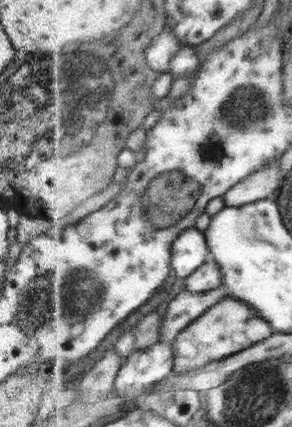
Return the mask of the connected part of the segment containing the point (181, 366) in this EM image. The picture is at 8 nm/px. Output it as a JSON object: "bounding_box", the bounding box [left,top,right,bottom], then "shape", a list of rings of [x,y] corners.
{"bounding_box":[171,298,276,374],"shape":[[[224,298],[190,323],[190,326],[182,330],[171,343],[176,358],[173,372],[187,374],[190,370],[204,368],[210,362],[230,358],[242,350],[251,348],[258,341],[263,341],[273,334],[276,332],[273,326],[270,326],[270,322],[260,318],[258,312],[250,308],[246,302],[240,302],[236,298]]]}

